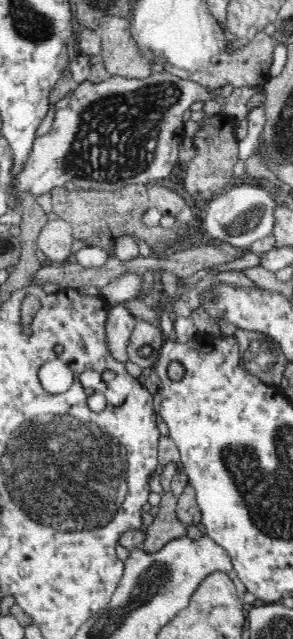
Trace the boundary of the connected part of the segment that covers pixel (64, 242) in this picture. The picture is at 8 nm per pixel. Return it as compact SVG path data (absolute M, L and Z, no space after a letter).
M64 219L48 220L38 234L37 247L44 252L47 260L52 263L70 260L72 242L72 225Z

